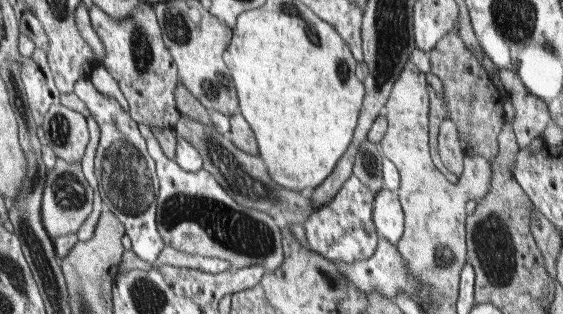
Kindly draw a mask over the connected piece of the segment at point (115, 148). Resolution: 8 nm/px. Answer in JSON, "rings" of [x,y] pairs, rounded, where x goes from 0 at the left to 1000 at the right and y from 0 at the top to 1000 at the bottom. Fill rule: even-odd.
{"rings":[[[158,248],[139,255],[130,290],[155,334],[160,366],[178,408],[167,551],[185,659],[218,713],[234,771],[234,799],[258,834],[275,834],[293,780],[279,717],[277,634],[284,592],[277,561],[277,522],[245,411],[247,392],[233,376],[231,360],[226,360],[204,312],[172,290]]]}

